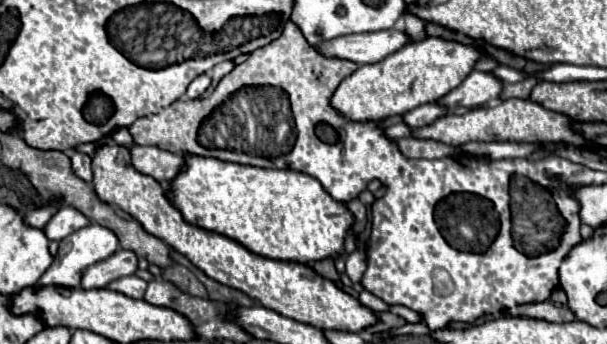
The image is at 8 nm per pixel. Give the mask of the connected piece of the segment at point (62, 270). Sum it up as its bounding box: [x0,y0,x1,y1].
[38,224,118,288]

